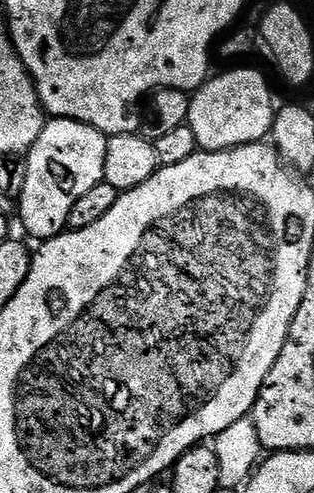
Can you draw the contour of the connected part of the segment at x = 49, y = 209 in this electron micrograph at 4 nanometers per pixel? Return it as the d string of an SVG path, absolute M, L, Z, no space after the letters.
M51 118L44 125L37 144L25 155L25 188L17 200L17 218L33 237L46 240L67 230L73 204L103 181L107 139L97 128L72 118Z

